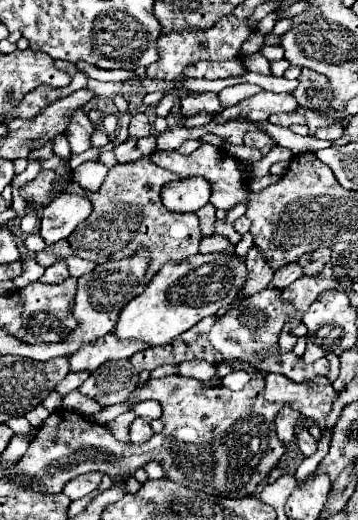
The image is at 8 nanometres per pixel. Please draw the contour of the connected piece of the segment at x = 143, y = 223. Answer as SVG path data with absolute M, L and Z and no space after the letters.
M142 157L132 163L114 165L96 193L90 193L82 189L78 183L70 181L66 191L90 197L94 211L86 221L82 221L72 231L68 239L58 241L56 245L48 245L44 251L36 253L36 263L48 267L72 255L94 263L106 263L106 261L126 259L134 255L138 249L148 249L150 267L146 271L146 281L150 281L164 263L182 261L196 255L198 241L202 241L196 213L172 213L162 205L160 199L162 187L176 179L180 177L158 167L154 161L150 161L150 157Z

